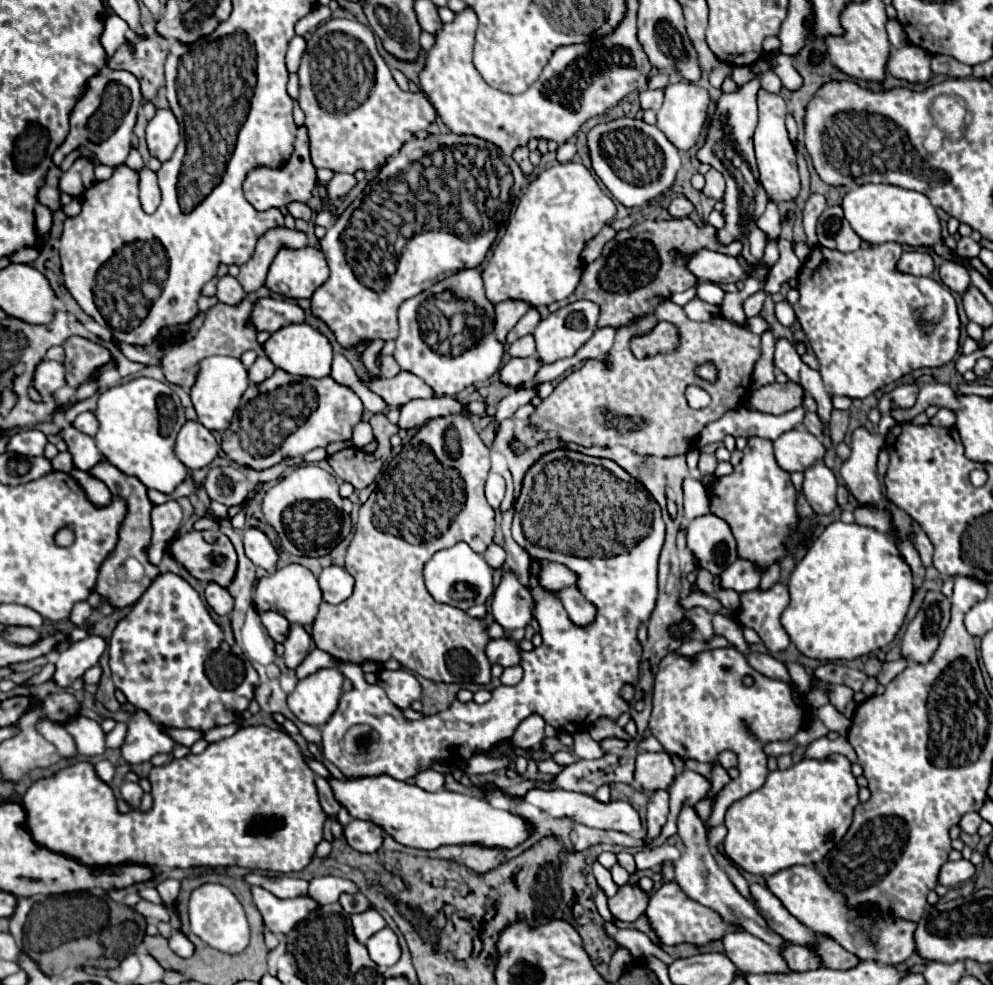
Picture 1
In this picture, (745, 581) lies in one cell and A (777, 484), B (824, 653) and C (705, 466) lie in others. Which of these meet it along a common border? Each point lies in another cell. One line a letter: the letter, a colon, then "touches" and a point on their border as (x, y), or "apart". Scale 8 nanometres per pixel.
A: touches (752, 561)
B: apart
C: apart

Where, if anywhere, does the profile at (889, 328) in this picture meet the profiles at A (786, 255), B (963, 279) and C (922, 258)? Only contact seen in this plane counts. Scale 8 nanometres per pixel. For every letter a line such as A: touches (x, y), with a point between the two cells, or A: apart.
A: touches (798, 272)
B: touches (947, 286)
C: touches (907, 272)

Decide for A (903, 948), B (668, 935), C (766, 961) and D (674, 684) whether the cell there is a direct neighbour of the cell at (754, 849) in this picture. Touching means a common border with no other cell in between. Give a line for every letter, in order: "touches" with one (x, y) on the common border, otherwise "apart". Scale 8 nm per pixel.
A: touches (787, 868)
B: apart
C: apart
D: touches (744, 796)

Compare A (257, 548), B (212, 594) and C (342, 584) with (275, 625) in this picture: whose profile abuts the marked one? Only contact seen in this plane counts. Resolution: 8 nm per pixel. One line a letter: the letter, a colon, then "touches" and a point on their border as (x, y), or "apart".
A: apart
B: apart
C: apart

